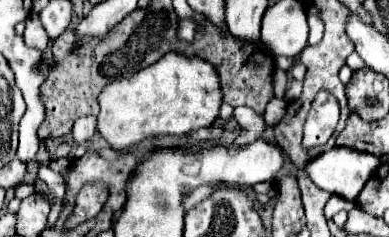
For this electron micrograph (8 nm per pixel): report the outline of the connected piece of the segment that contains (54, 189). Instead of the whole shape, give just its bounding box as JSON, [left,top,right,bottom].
[38,165,66,201]

